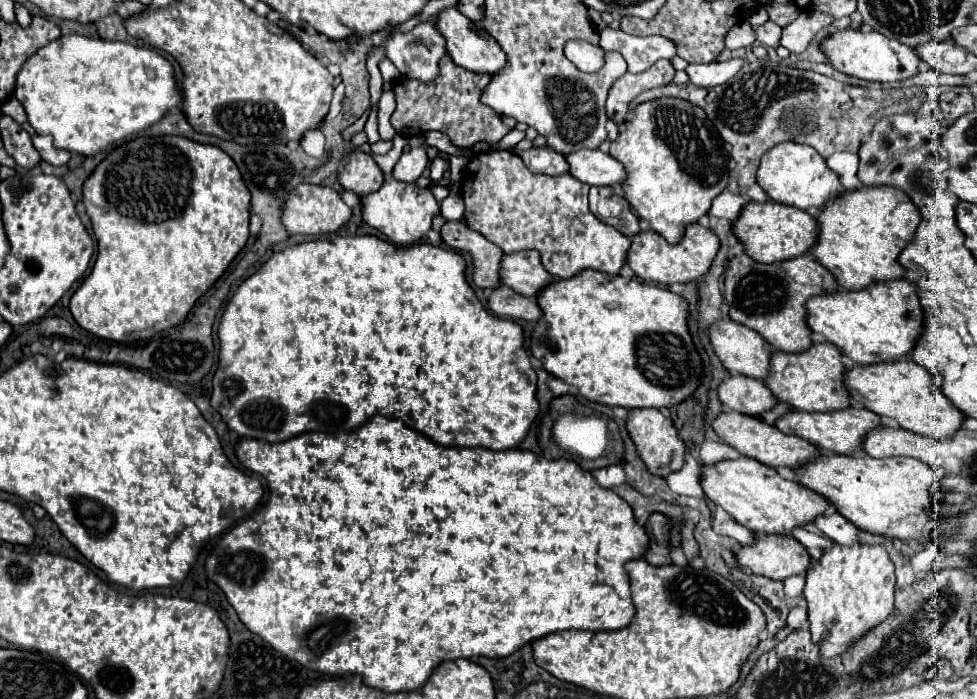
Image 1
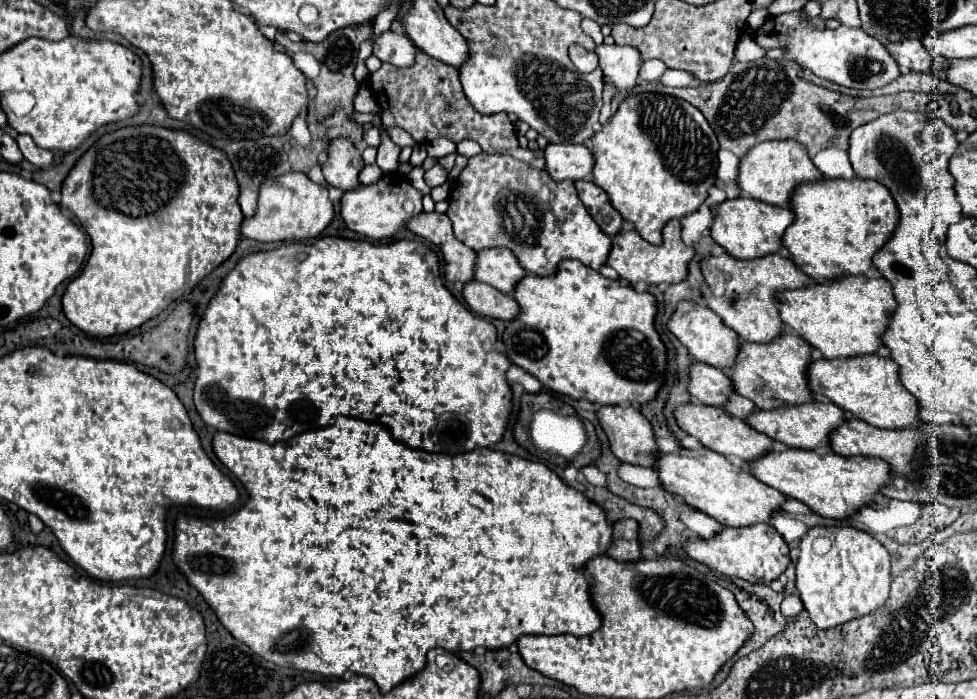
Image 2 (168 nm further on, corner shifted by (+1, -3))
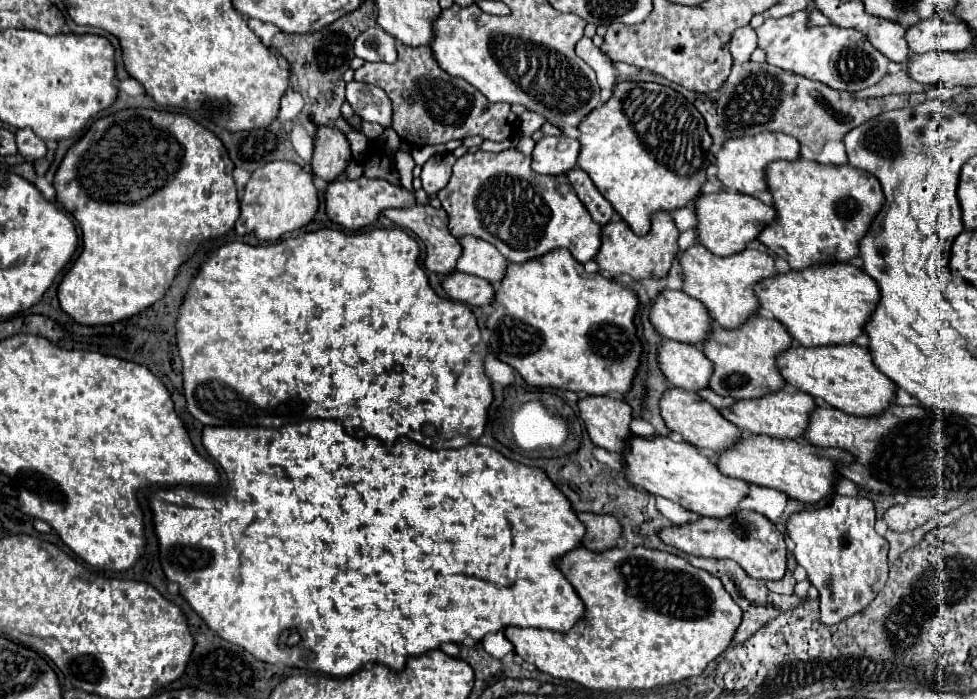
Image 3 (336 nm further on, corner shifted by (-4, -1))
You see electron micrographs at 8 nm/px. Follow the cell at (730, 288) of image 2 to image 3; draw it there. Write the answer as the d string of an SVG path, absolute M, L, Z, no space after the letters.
M694 245L680 253L678 261L686 275L684 293L702 301L708 307L712 319L724 329L742 327L752 315L758 315L760 301L756 299L754 285L778 275L774 257L758 249L744 249L732 257L718 257L712 255L704 245Z

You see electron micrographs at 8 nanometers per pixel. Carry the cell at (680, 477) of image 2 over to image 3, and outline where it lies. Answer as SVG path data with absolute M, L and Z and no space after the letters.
M632 435L628 443L630 449L626 447L624 453L626 477L634 485L644 487L648 493L672 499L702 517L714 517L714 519L732 517L740 507L740 501L748 495L750 483L720 473L714 461L710 461L706 455L702 455L696 447L692 447L686 441L674 441L670 437L660 435L650 439Z

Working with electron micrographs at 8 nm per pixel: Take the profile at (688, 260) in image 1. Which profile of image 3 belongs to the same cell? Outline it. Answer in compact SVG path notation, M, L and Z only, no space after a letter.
M670 213L652 215L652 229L648 235L638 237L634 231L620 219L610 221L602 227L602 247L596 255L596 263L602 271L608 271L612 277L630 275L634 279L664 279L680 253L678 247L678 229Z

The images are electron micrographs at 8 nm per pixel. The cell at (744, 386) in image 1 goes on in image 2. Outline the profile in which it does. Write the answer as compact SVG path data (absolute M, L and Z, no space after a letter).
M691 361L687 391L699 403L715 405L715 407L721 407L723 403L727 403L727 397L733 393L731 381L725 371L713 367L713 365L699 363L699 361L695 361L695 363Z

